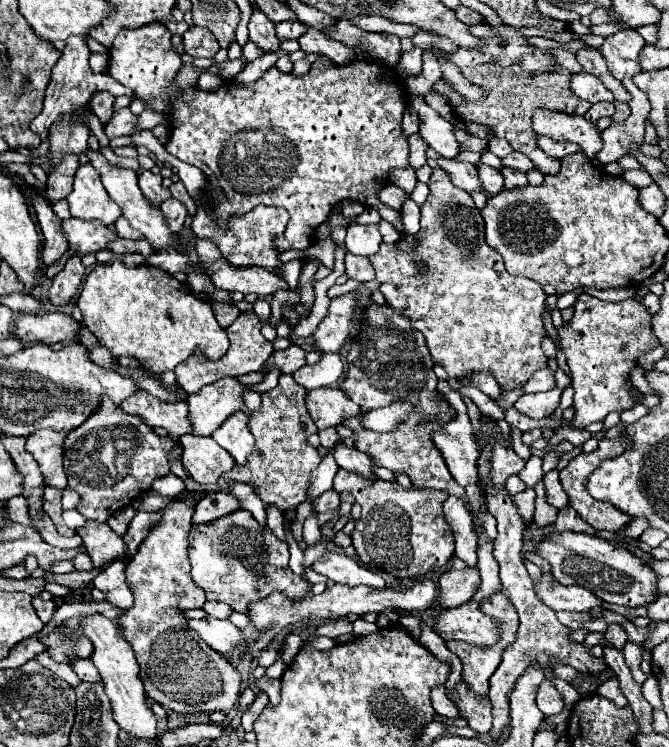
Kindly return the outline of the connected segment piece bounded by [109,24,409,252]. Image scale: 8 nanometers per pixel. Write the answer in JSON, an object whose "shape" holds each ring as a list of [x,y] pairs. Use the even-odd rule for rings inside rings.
{"shape":[[[149,24],[137,30],[121,30],[109,50],[109,74],[131,88],[137,98],[147,100],[149,108],[163,110],[171,106],[171,136],[165,150],[181,162],[199,166],[205,174],[209,170],[209,194],[217,208],[217,222],[227,224],[231,214],[245,214],[259,206],[279,206],[289,212],[289,224],[285,232],[275,240],[275,246],[283,250],[305,250],[313,242],[315,228],[327,220],[333,206],[341,200],[355,198],[361,204],[375,208],[385,222],[395,224],[403,234],[401,212],[383,204],[379,192],[389,184],[389,176],[397,168],[409,168],[409,142],[401,128],[403,112],[407,108],[407,94],[399,74],[393,68],[385,68],[375,60],[353,60],[347,64],[335,64],[327,56],[319,54],[311,70],[297,78],[283,74],[275,66],[269,68],[253,84],[225,82],[215,92],[205,92],[199,86],[183,92],[173,88],[173,78],[179,72],[181,56],[171,46],[171,32],[163,24]]]}

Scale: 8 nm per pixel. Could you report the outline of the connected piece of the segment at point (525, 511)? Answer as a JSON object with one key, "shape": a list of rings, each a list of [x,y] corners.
{"shape":[[[527,488],[525,492],[521,492],[521,494],[517,494],[517,496],[513,496],[513,502],[517,504],[517,510],[519,510],[519,514],[523,516],[523,520],[525,522],[529,522],[531,518],[533,518],[533,510],[535,510],[535,490],[533,488]]]}

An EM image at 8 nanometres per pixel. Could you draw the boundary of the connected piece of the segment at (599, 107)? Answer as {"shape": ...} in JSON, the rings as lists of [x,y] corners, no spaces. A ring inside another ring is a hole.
{"shape":[[[597,102],[597,104],[593,104],[593,106],[589,108],[589,112],[585,114],[585,118],[587,118],[589,122],[597,122],[597,120],[603,118],[603,116],[613,116],[613,112],[615,112],[613,102]]]}

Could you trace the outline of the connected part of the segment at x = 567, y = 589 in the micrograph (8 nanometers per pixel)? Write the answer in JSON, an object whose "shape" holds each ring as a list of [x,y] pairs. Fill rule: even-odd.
{"shape":[[[543,572],[541,580],[535,586],[537,596],[555,612],[589,612],[603,604],[603,600],[597,600],[593,592],[581,588],[581,586],[563,586],[555,584],[551,572]]]}

